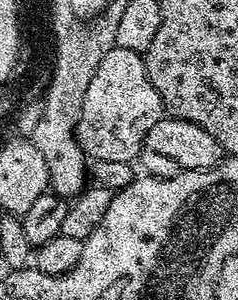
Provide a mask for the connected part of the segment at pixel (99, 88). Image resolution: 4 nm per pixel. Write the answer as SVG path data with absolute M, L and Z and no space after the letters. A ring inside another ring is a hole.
M114 46L99 60L87 96L83 96L83 112L77 125L77 142L93 160L123 160L132 163L143 148L143 140L163 116L163 107L155 84L147 76L142 55Z

